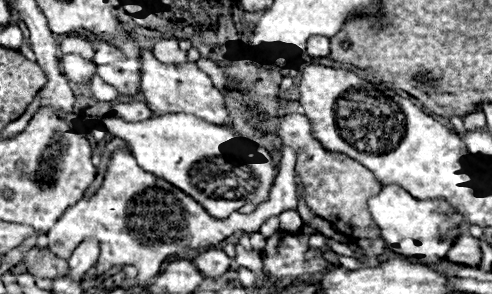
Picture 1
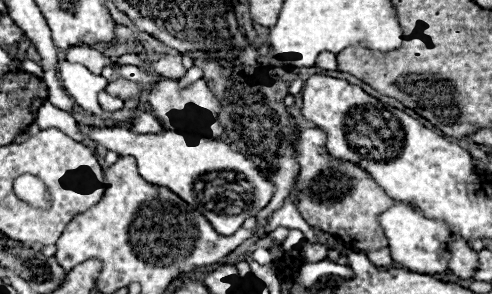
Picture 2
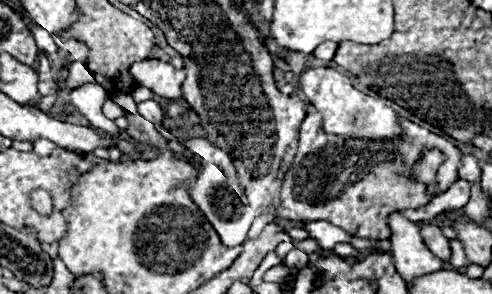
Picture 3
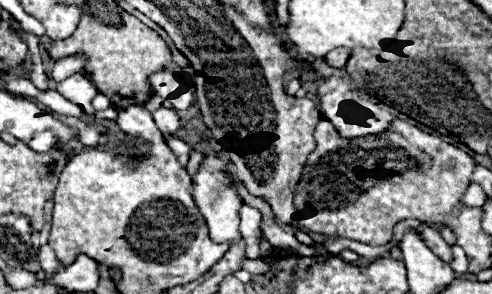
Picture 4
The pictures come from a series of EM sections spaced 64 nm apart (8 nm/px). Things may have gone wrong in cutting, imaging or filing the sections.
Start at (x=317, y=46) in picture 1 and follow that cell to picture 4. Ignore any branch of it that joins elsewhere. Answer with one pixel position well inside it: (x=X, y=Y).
(x=338, y=58)

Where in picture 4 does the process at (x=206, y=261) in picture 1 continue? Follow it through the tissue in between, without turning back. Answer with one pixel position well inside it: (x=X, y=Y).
(x=232, y=291)

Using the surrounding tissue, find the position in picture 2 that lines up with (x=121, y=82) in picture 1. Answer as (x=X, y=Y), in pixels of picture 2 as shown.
(x=127, y=98)

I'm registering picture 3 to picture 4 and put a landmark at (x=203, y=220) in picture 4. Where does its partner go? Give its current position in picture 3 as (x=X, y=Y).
(x=212, y=228)

